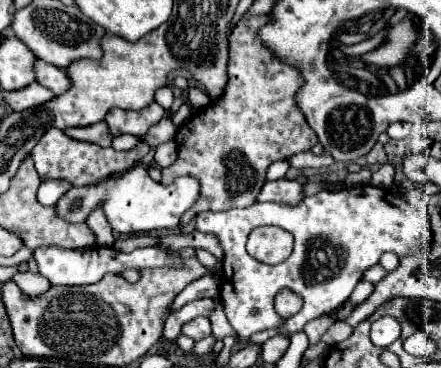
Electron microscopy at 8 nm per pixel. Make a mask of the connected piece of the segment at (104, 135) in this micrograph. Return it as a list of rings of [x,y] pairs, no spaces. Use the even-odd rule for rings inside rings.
[[[104,121],[102,123],[96,123],[96,125],[88,125],[88,127],[70,127],[64,133],[68,137],[72,137],[72,139],[96,143],[96,145],[102,145],[102,147],[108,147],[110,141],[112,141],[110,131],[108,131],[108,125]]]

